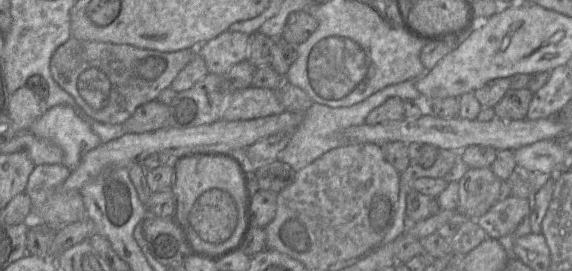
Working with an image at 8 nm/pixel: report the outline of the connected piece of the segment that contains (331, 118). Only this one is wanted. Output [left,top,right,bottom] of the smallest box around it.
[277,80,424,171]

